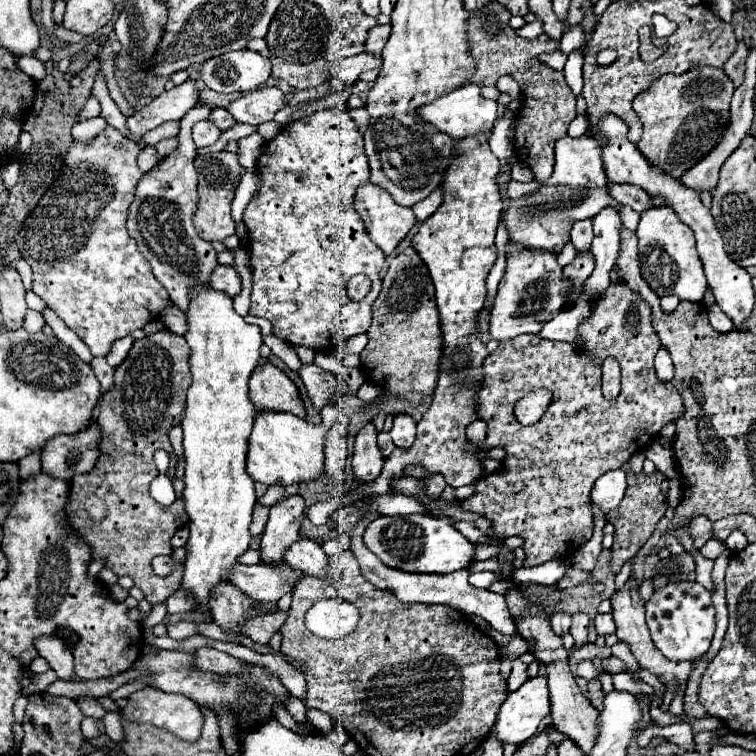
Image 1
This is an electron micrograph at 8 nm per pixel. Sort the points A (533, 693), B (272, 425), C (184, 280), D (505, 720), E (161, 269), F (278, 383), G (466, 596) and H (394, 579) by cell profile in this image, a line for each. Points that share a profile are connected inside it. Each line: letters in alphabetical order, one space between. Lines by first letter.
A D
B
C E
F
G H

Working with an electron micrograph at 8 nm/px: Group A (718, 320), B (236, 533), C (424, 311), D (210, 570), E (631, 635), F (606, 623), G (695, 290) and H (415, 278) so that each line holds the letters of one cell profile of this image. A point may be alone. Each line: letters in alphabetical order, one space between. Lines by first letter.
A
B D
C H
E
F
G

